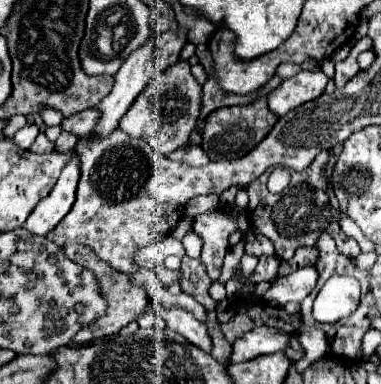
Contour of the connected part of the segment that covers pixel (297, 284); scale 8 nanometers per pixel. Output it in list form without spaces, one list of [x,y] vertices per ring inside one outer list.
[[[311,265],[297,269],[291,275],[279,277],[269,287],[269,291],[263,295],[263,301],[271,307],[283,307],[289,301],[301,303],[311,293],[311,289],[315,287],[317,277],[319,275],[315,273],[315,267],[311,267]]]

